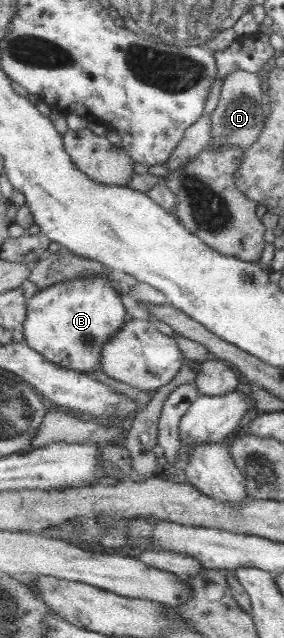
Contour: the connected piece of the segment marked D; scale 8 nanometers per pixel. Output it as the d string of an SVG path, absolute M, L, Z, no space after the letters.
M238 70L224 80L221 98L216 110L212 113L213 132L211 147L228 143L230 146L251 148L259 140L258 135L263 131L264 111L262 111L262 89L260 79L254 73Z

